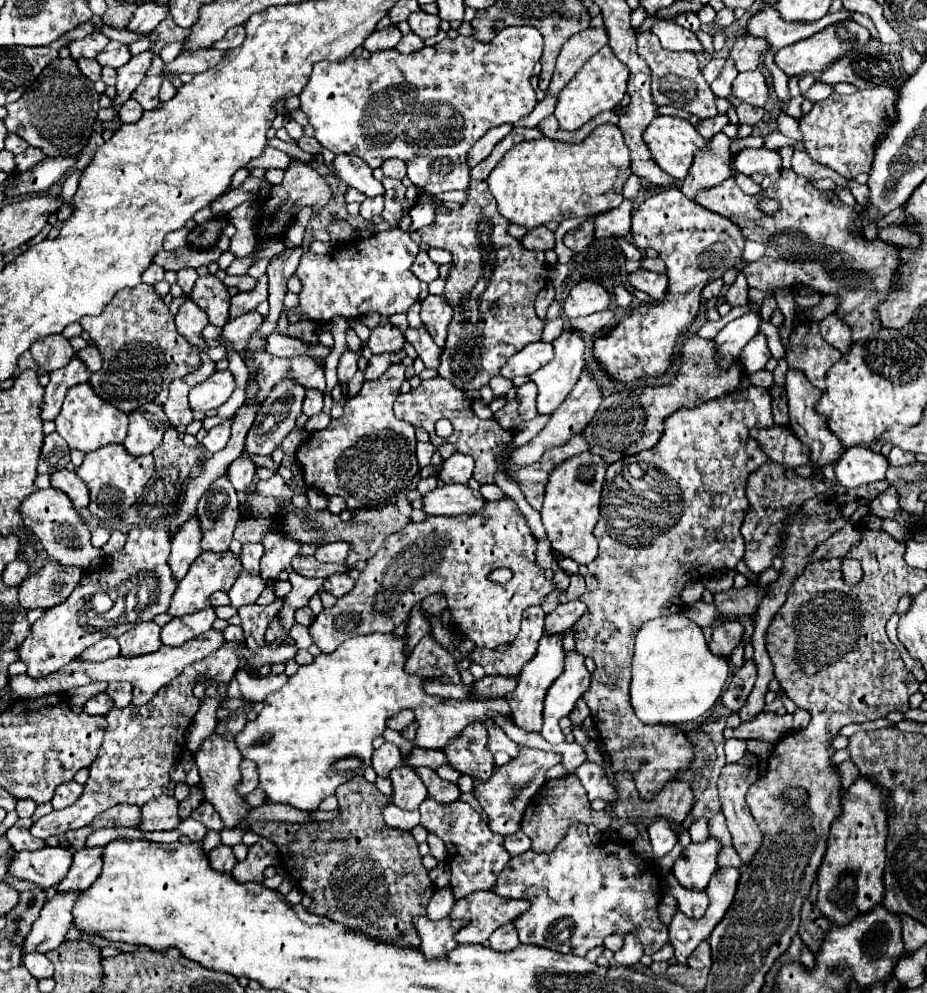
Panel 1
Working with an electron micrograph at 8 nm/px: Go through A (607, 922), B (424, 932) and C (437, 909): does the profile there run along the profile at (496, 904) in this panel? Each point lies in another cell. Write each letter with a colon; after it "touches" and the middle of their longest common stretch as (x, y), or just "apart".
A: touches (514, 898)
B: touches (459, 919)
C: touches (452, 907)

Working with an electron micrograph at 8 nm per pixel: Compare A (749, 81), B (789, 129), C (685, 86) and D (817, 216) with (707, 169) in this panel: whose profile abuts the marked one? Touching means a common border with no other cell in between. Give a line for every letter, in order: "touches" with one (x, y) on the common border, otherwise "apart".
A: apart
B: apart
C: apart
D: touches (711, 186)

